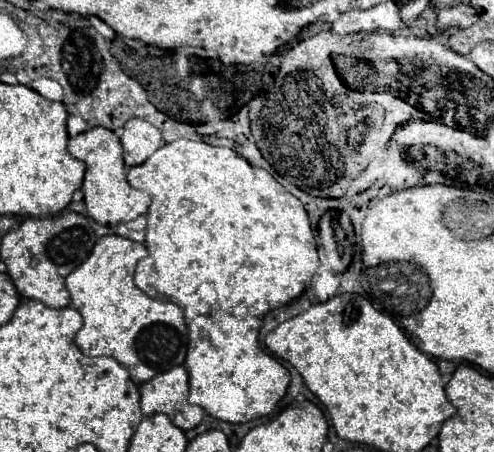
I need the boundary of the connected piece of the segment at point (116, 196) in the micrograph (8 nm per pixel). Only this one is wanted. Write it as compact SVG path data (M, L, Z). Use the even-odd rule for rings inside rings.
M90 126L77 136L69 134L67 150L73 158L85 162L87 166L81 190L88 217L99 224L121 224L135 220L141 214L139 206L145 206L145 212L149 210L149 196L141 190L133 190L125 180L123 148L115 132L102 126Z

